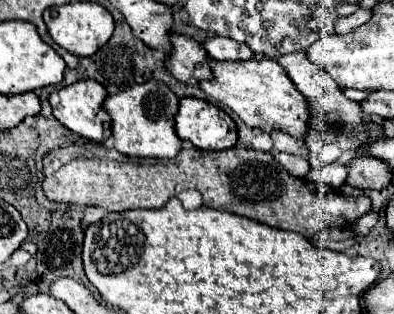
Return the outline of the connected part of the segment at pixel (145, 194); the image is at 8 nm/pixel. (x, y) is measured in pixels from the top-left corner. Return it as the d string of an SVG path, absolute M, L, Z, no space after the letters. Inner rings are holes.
M77 145L45 155L43 169L43 191L51 201L95 205L105 211L159 209L171 197L179 195L181 189L197 189L207 207L229 211L277 229L295 231L307 239L327 227L353 225L359 217L371 211L371 199L367 195L347 197L337 191L327 191L315 181L289 175L271 153L241 147L211 153L191 147L181 149L173 159L161 161L127 157L115 149L105 149L103 145L97 145L97 149L91 145ZM89 149L93 149L93 153L89 153Z

